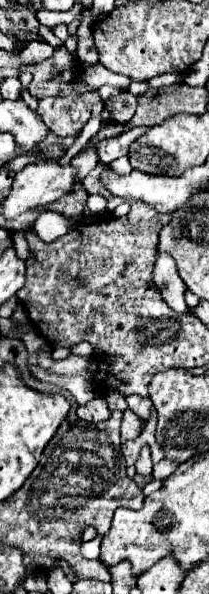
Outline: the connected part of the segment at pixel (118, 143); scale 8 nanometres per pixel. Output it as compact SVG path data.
M133 128L129 132L123 132L119 136L113 136L113 138L105 138L105 140L99 140L95 144L97 148L97 160L101 164L111 164L115 158L121 158L127 154L131 142L135 142L141 134L145 134L147 128Z

